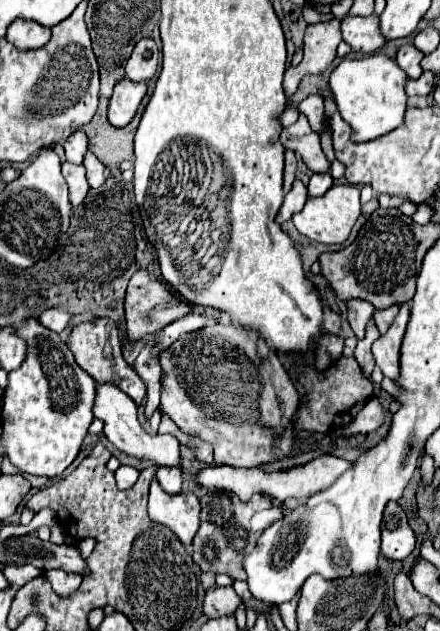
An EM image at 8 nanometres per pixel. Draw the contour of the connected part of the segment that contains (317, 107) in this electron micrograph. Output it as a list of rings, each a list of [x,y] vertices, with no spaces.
[[[307,95],[299,105],[295,102],[288,101],[287,108],[297,108],[311,123],[315,131],[321,131],[323,123],[323,97],[321,95]]]

